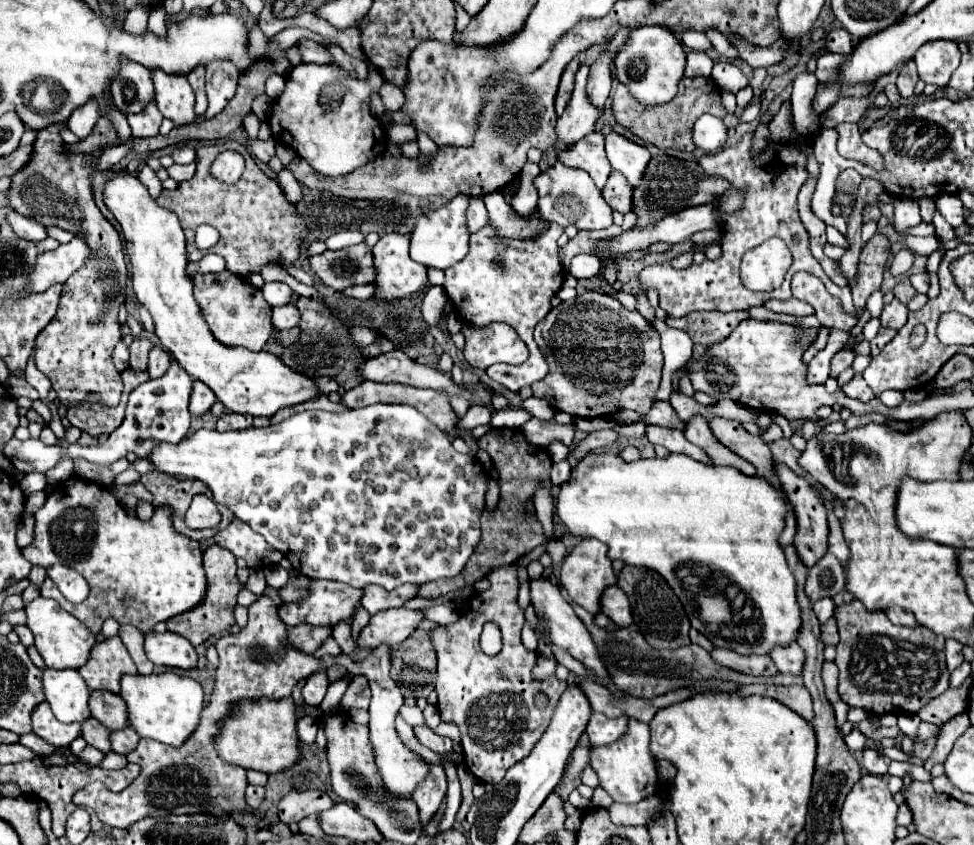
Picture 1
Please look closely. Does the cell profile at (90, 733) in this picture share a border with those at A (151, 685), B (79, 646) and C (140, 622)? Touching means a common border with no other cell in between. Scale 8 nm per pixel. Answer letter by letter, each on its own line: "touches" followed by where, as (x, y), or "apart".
A: apart
B: apart
C: apart

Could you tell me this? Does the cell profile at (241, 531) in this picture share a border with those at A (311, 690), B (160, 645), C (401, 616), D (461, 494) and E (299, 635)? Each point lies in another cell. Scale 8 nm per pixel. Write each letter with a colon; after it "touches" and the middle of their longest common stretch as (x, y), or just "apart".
A: apart
B: apart
C: apart
D: touches (260, 534)
E: apart

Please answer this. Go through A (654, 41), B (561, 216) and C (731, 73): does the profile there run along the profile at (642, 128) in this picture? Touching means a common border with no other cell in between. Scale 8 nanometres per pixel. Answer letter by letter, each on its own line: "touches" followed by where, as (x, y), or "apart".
A: touches (651, 105)
B: apart
C: touches (715, 84)

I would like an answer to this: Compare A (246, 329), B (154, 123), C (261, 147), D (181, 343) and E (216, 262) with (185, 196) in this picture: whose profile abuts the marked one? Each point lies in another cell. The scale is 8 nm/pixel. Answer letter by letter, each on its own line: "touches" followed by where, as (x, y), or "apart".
A: touches (236, 274)
B: apart
C: touches (251, 153)
D: touches (180, 225)
E: touches (213, 253)

